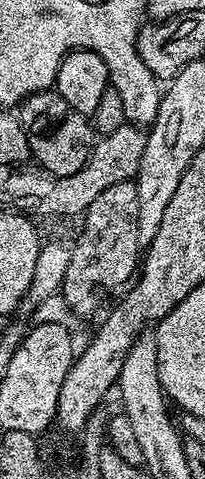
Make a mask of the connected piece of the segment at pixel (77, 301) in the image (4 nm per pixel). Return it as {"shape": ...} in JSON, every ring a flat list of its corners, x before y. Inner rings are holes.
{"shape":[[135,182,119,183,97,195,97,199,89,203,86,213,82,214,82,221,83,234,79,242,74,242,61,294,74,316,76,313,79,317,91,317,106,303,110,293,118,294,136,276,141,265]]}

